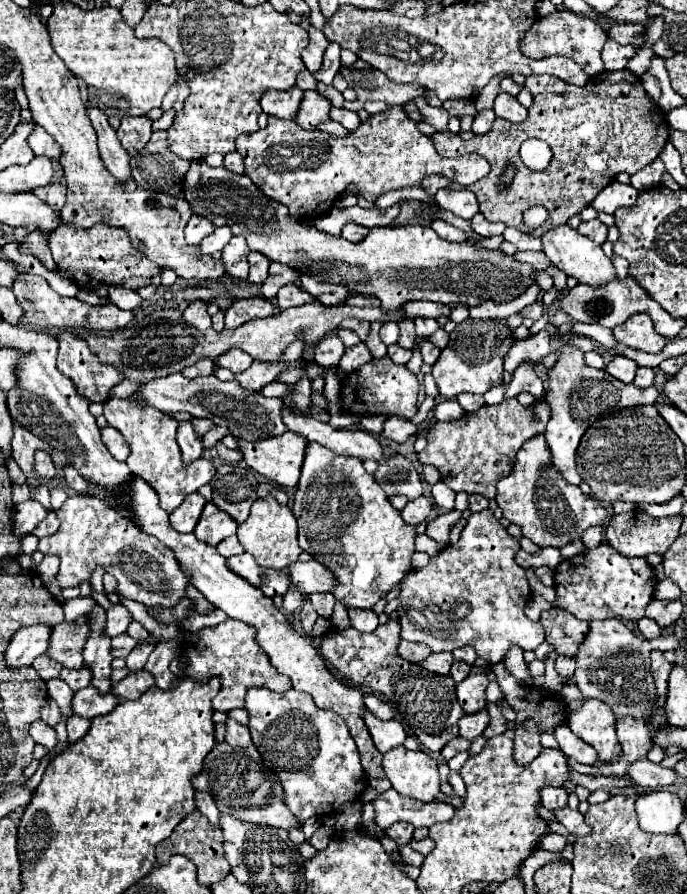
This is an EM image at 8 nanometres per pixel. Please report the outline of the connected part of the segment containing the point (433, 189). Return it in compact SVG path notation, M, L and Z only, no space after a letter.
M432 176L432 178L422 180L422 188L424 188L424 192L428 196L434 196L440 188L462 188L462 186L456 186L454 182L448 182L448 180L440 178L440 176Z

